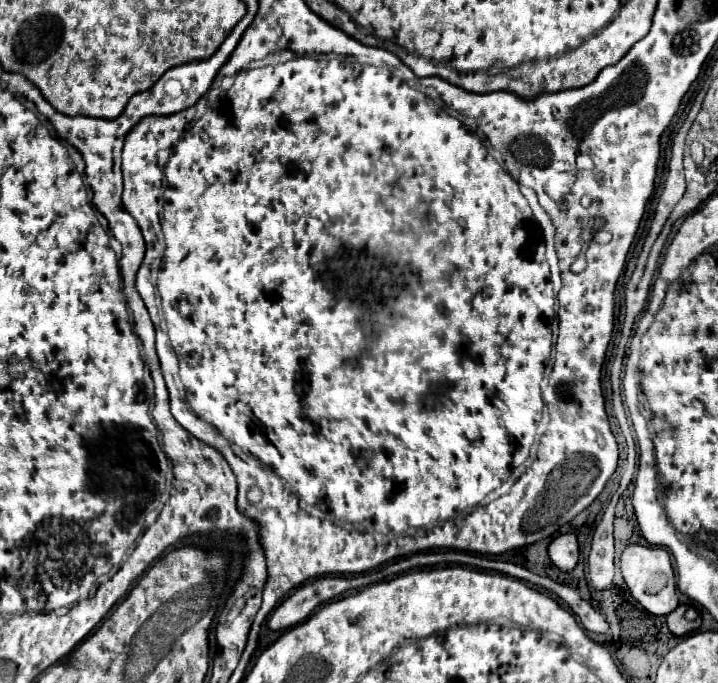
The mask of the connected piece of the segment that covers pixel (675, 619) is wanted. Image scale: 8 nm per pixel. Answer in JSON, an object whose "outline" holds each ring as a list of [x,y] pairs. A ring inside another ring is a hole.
{"outline":[[[677,606],[669,616],[667,616],[667,626],[669,630],[675,634],[675,636],[685,636],[693,630],[699,628],[701,624],[701,618],[695,618],[695,620],[687,620],[685,618],[685,612],[687,612],[687,606]]]}

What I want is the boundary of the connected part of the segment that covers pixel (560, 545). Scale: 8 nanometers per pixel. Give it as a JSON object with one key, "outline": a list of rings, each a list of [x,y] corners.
{"outline":[[[561,534],[549,544],[549,558],[553,566],[563,572],[571,572],[579,560],[579,544],[575,534]]]}

